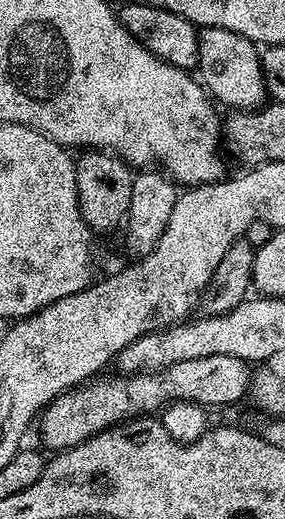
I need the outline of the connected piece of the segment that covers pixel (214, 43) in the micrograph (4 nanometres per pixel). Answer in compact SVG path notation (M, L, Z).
M215 27L201 28L198 32L198 44L200 57L196 71L200 82L223 108L226 106L234 111L252 111L267 102L265 73L262 71L259 48L255 44L243 35Z

